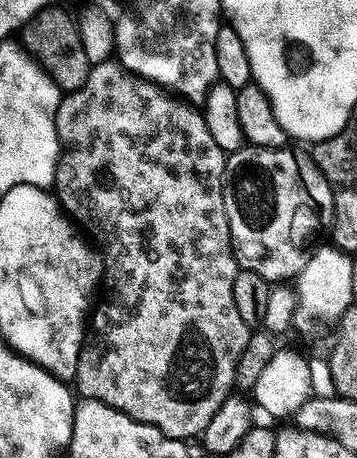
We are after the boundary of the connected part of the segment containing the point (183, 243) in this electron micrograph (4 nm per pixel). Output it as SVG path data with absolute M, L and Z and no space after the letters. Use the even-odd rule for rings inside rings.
M94 62L89 68L85 84L68 92L57 107L57 138L64 150L60 152L57 172L53 175L55 198L78 224L81 222L93 234L92 242L103 256L103 291L105 287L105 296L102 297L97 312L95 307L91 315L91 331L94 331L94 335L90 334L87 341L81 344L75 391L81 399L94 399L122 411L124 415L130 415L135 421L150 423L172 439L189 441L192 435L200 436L204 432L223 401L230 398L232 391L229 390L234 390L237 377L237 362L243 349L247 349L251 334L250 324L245 323L243 317L239 317L239 309L235 309L235 277L239 270L239 259L235 254L233 239L229 236L225 208L227 152L215 145L215 137L211 137L211 129L207 129L204 114L198 108L196 111L191 104L168 95L169 91L164 86L130 69L124 63L112 62Z

